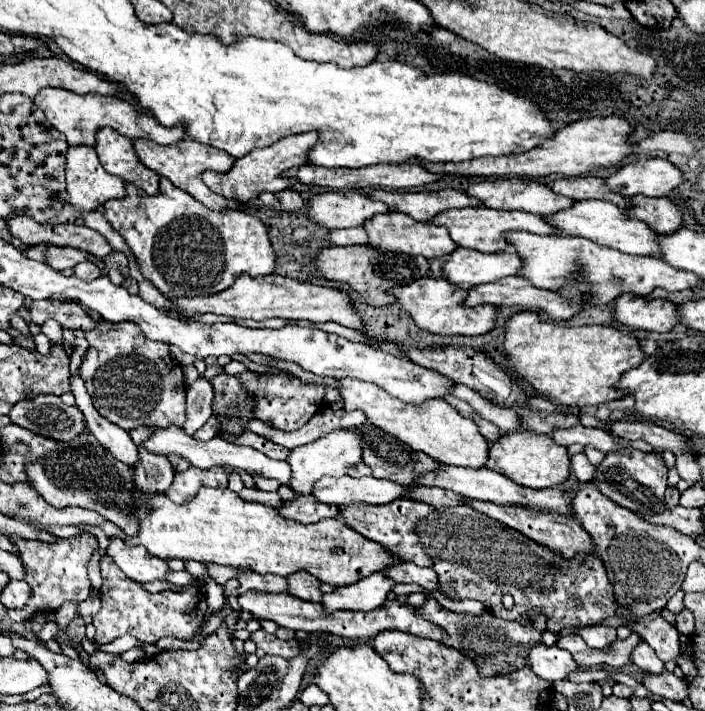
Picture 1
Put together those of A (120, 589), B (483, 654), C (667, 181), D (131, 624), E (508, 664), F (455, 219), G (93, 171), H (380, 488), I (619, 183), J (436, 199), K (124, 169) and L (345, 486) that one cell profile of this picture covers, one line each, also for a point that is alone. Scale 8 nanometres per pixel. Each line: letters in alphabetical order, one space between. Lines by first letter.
A D
B E
C I
F
G
H L
J
K

